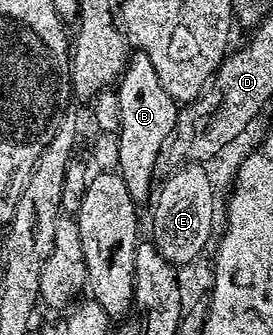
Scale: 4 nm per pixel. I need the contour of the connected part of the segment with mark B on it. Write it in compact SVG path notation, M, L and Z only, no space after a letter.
M135 51L130 54L127 68L117 82L117 103L119 104L119 139L118 154L120 156L118 174L125 187L129 187L129 195L136 203L143 203L153 193L153 173L159 152L164 152L170 142L177 123L180 106L171 98L169 91L161 87L161 79L157 79L157 71L153 71L153 63L149 63L149 55Z

